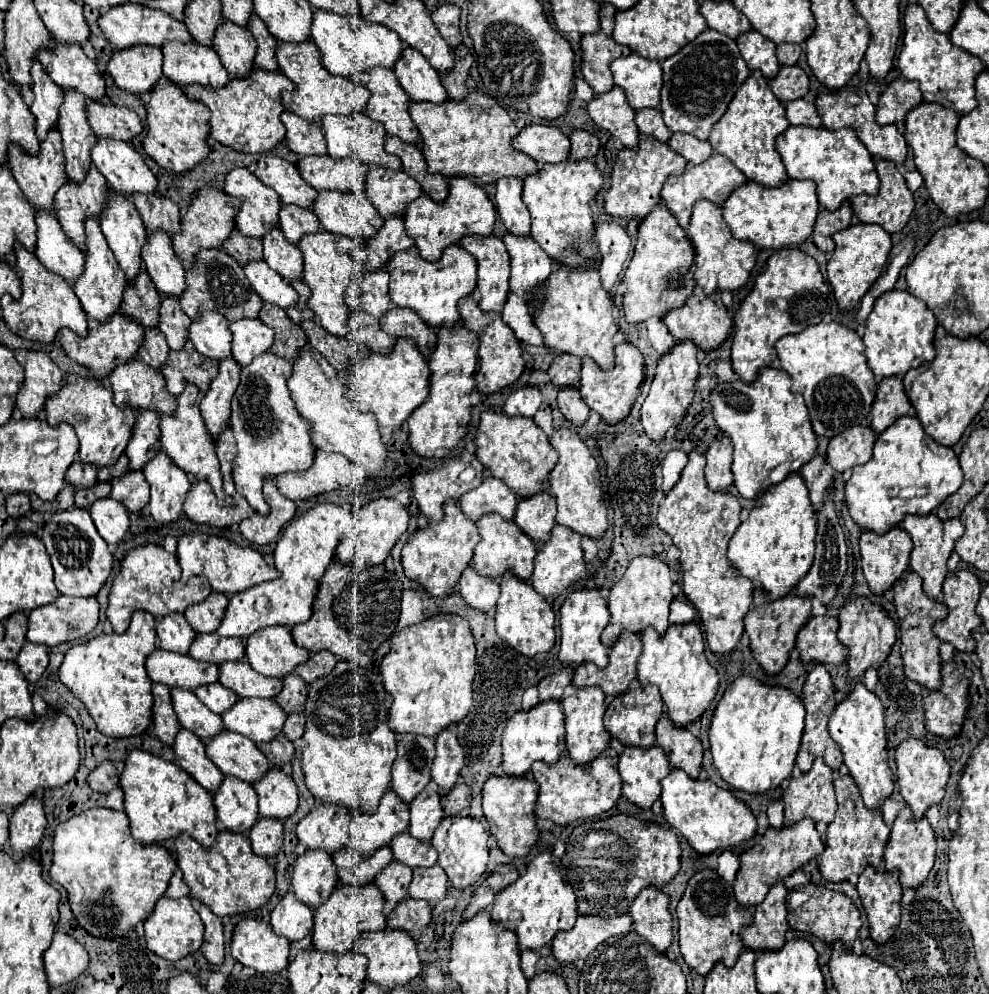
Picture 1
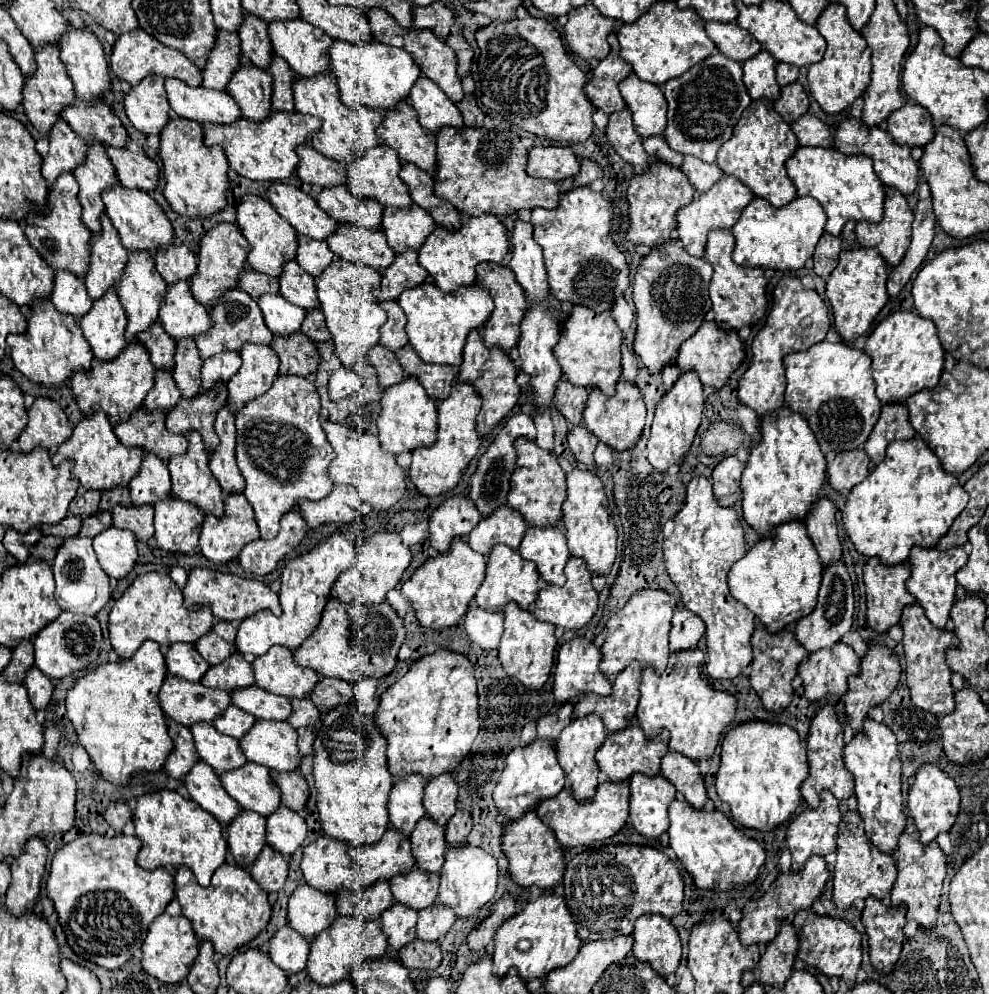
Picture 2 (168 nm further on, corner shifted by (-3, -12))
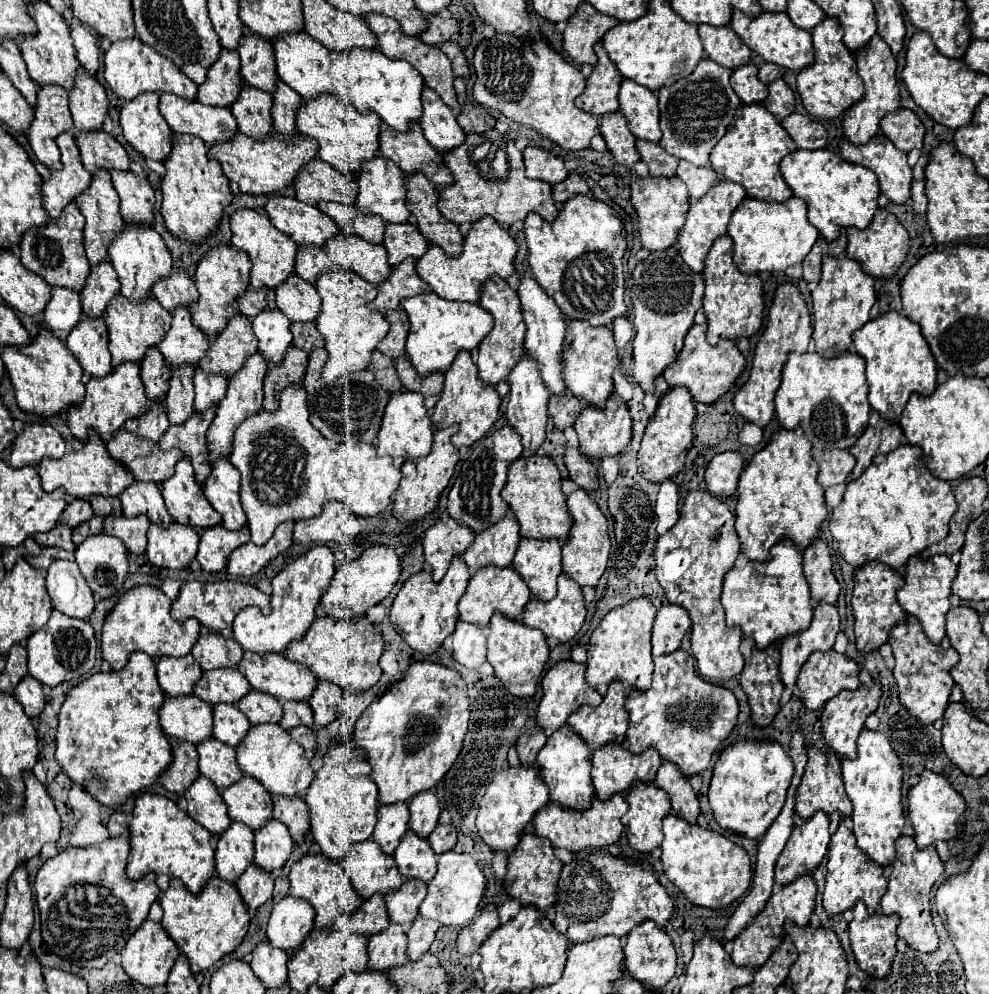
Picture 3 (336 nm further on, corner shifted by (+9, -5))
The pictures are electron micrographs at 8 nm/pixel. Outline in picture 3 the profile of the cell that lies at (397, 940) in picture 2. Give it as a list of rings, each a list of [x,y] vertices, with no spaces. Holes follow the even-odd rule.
[[[389,923],[385,933],[373,933],[369,937],[369,969],[387,971],[407,961],[407,937],[401,925]]]

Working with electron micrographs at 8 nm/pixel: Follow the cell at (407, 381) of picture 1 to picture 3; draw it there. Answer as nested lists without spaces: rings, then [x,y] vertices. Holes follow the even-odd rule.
[[[403,389],[401,393],[391,393],[385,405],[381,429],[377,433],[377,455],[391,455],[403,459],[425,457],[433,445],[433,427],[431,421],[425,419],[427,409],[423,405],[423,397],[419,393]]]

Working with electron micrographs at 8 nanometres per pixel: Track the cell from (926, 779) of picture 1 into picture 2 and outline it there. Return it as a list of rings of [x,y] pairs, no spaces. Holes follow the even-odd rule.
[[[925,764],[917,772],[915,782],[907,794],[907,808],[909,808],[911,818],[917,824],[923,844],[931,844],[933,840],[937,840],[937,836],[941,832],[949,832],[953,828],[953,824],[957,822],[957,814],[959,814],[959,802],[961,802],[961,798],[959,798],[959,790],[957,790],[955,782],[943,770],[939,770],[935,764]]]

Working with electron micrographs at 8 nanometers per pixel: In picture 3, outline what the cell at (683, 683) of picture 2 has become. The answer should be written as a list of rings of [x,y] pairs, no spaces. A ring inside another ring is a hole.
[[[683,649],[655,657],[653,685],[649,691],[631,689],[625,703],[625,709],[629,711],[629,751],[641,753],[653,745],[663,759],[677,763],[677,767],[687,777],[709,767],[711,755],[733,731],[739,713],[735,695],[725,687],[707,683],[697,677],[693,671],[693,661],[693,655]]]

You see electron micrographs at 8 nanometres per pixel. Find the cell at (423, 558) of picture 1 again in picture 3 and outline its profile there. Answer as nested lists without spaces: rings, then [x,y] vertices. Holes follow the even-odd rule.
[[[455,557],[445,573],[445,577],[435,583],[433,575],[429,571],[419,571],[411,575],[399,589],[389,619],[395,625],[395,629],[401,633],[401,637],[409,643],[411,649],[421,653],[433,653],[449,633],[453,633],[457,623],[457,603],[465,593],[465,587],[469,583],[469,567],[461,557]]]

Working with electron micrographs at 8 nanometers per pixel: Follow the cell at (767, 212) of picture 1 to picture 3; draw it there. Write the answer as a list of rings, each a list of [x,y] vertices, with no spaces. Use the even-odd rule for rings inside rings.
[[[745,197],[733,211],[727,235],[733,239],[733,261],[743,273],[775,273],[801,263],[811,251],[819,233],[807,219],[805,201],[791,197],[785,203],[767,203]]]

